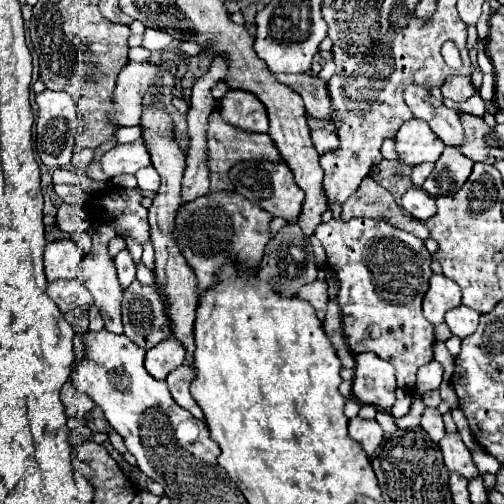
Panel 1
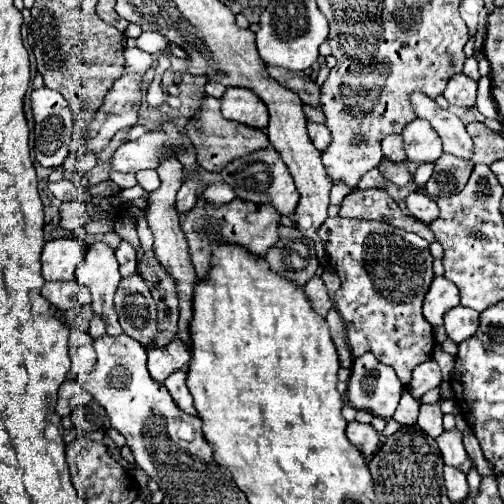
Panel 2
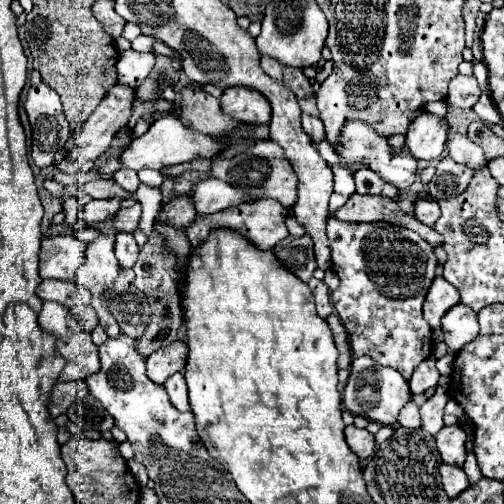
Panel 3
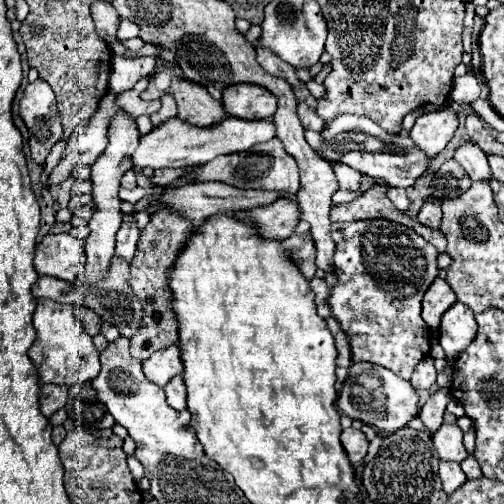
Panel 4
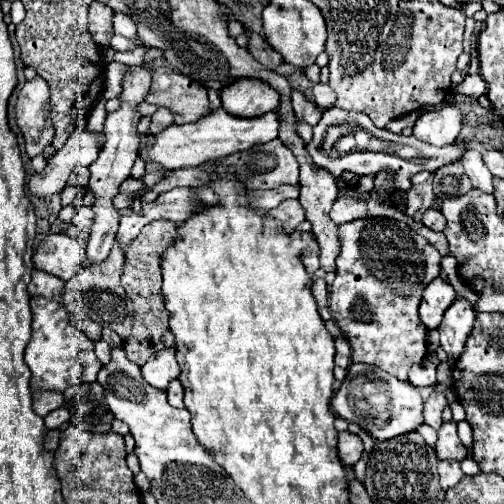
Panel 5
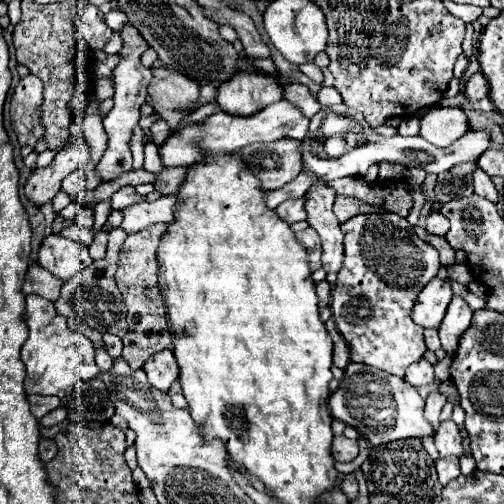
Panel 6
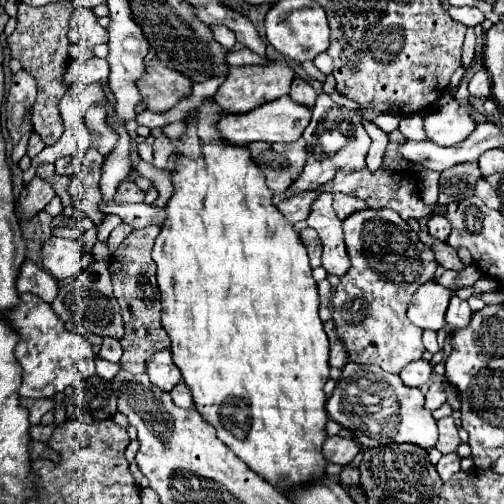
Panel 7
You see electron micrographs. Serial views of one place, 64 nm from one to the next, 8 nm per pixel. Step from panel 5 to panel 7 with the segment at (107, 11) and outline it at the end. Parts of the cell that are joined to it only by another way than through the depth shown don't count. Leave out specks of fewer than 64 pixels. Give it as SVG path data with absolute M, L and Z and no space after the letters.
M80 8L70 20L70 40L72 44L92 50L98 44L108 42L108 30L98 24L98 18L90 8Z

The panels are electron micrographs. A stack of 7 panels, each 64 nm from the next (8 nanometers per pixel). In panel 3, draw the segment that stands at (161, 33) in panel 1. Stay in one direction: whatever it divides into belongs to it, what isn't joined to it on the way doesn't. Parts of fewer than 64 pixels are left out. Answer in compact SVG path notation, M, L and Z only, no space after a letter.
M140 34L140 36L132 42L132 48L134 48L134 50L138 50L138 52L152 52L152 48L154 48L154 44L156 44L156 42L158 42L156 38L146 36L146 34Z

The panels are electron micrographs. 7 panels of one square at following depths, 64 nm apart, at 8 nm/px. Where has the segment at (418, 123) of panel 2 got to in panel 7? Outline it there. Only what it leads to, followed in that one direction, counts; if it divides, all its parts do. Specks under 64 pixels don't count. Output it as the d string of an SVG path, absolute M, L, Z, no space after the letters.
M456 100L424 116L424 130L428 140L438 146L452 146L470 136L474 122L470 118L468 106L460 106Z

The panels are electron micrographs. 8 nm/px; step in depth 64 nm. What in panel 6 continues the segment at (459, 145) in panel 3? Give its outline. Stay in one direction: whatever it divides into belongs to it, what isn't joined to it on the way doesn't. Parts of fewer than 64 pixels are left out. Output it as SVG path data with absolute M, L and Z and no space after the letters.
M476 164L476 168L474 168L474 172L472 172L472 180L474 180L474 192L476 192L476 194L480 194L480 196L484 196L484 198L488 198L488 200L492 200L492 202L498 200L496 188L494 188L494 184L492 184L492 178L490 178L478 164Z

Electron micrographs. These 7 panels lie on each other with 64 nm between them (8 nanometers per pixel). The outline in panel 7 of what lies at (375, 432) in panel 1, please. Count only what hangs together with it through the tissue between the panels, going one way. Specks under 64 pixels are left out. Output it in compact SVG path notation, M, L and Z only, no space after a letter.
M328 436L324 444L324 456L334 464L350 464L354 456L360 452L356 440L348 440L342 436Z

